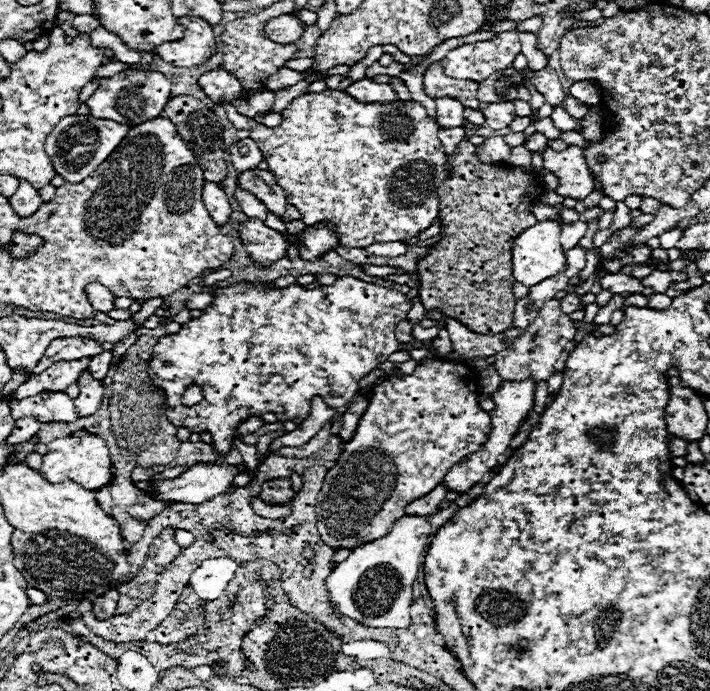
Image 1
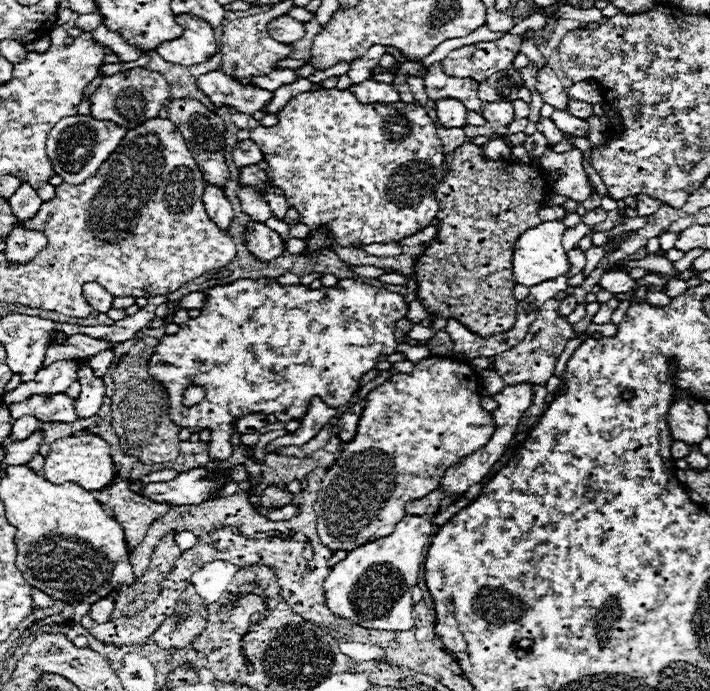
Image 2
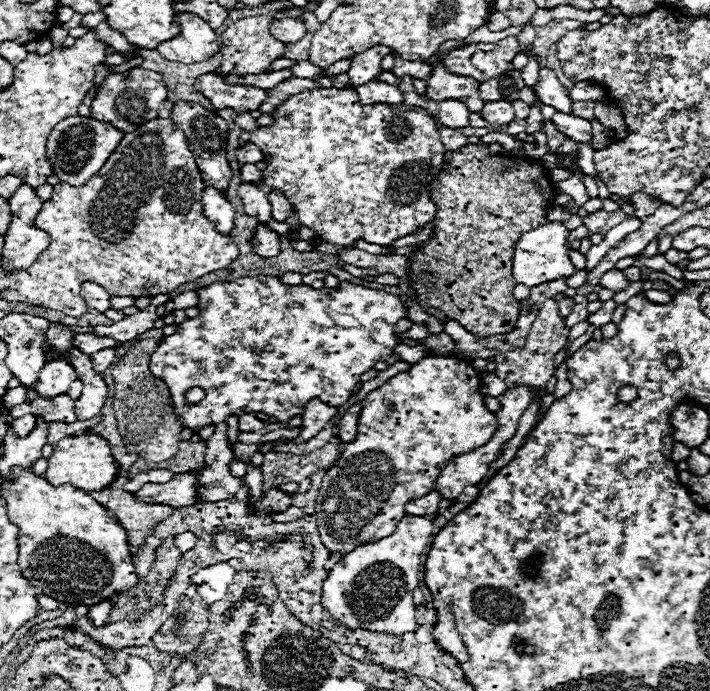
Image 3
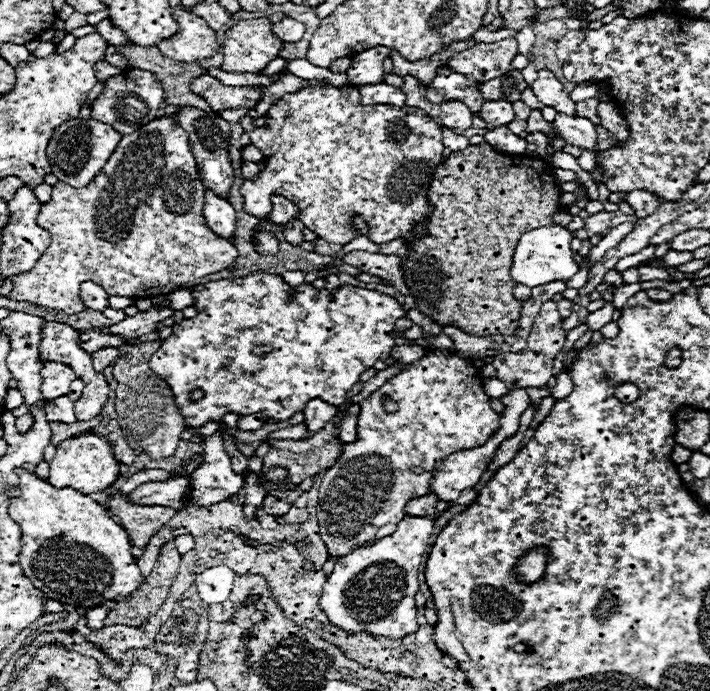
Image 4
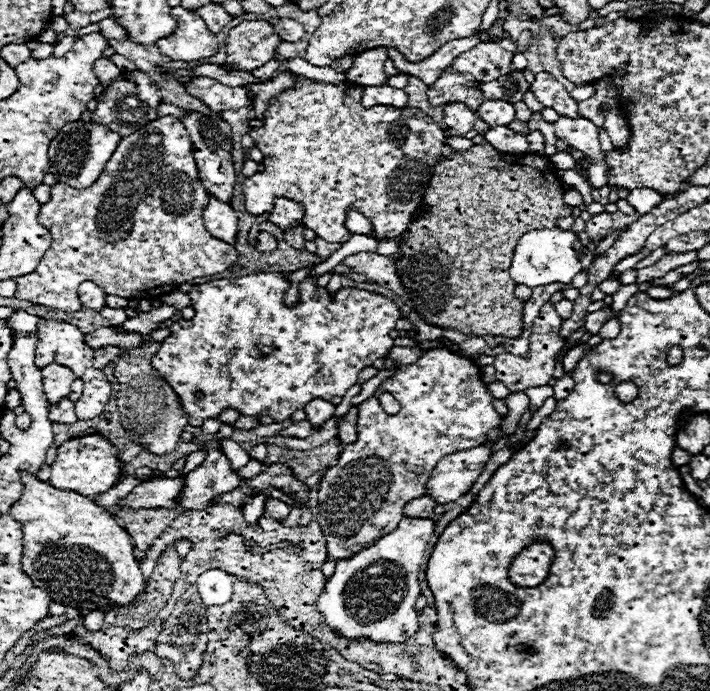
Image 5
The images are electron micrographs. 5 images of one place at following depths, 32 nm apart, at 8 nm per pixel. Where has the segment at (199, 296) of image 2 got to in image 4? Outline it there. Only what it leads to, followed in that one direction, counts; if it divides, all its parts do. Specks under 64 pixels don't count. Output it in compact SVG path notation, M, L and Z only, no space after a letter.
M175 290L165 295L165 301L172 306L174 310L183 310L194 305L194 298L190 290Z

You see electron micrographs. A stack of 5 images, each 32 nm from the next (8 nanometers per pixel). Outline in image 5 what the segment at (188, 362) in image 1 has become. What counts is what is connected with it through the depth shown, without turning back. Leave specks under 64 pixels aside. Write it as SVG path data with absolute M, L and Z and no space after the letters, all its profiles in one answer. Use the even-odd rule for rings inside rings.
M258 272L242 278L212 280L190 290L196 316L192 320L174 322L170 326L172 334L150 360L152 368L180 398L180 406L186 412L190 426L202 426L204 420L218 418L228 408L242 416L262 414L282 422L314 398L338 406L346 390L358 382L358 374L364 368L372 366L378 358L388 358L388 352L394 346L390 332L394 330L396 320L402 318L400 308L390 298L358 288L328 292L326 288L314 286L314 280L304 280L298 286L300 302L286 306L284 294L288 288L290 282L284 274ZM198 390L204 392L202 400L196 400L194 396ZM208 440L204 448L204 462L186 476L188 486L184 486L184 494L178 498L180 510L202 510L202 506L208 506L214 498L236 490L242 482L242 478L230 468L230 462L220 448L220 440Z

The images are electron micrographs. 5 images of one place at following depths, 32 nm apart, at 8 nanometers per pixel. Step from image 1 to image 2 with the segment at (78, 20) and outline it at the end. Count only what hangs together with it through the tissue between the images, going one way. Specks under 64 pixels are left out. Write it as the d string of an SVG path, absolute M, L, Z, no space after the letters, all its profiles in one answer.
M96 12L92 14L84 14L84 16L78 16L78 20L76 20L76 28L80 28L82 32L92 32L100 22L102 22L102 16L98 16Z

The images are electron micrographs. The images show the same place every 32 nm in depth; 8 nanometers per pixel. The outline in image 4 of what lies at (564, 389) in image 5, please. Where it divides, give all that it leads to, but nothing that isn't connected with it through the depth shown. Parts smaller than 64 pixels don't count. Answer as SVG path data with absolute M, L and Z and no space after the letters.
M563 368L561 373L556 377L556 381L556 385L552 389L552 396L556 400L565 398L570 394L572 388L574 388L574 384L565 368Z

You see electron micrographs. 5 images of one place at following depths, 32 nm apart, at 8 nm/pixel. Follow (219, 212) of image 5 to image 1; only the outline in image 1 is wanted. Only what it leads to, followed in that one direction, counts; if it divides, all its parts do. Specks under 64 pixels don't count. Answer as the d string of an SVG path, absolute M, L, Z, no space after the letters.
M204 182L202 198L204 198L206 210L212 214L212 220L218 226L224 226L228 222L228 216L232 210L230 210L230 204L228 204L228 198L226 198L222 186L216 182Z

